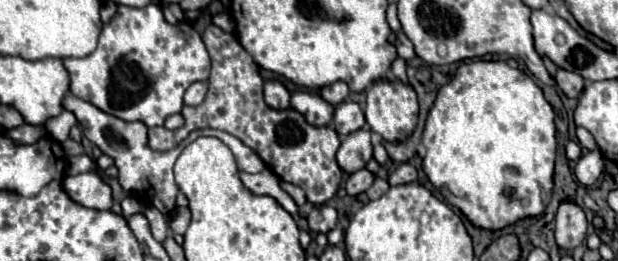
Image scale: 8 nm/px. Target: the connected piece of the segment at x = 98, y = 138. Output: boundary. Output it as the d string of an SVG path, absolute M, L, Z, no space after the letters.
M66 96L64 98L64 108L72 110L78 118L80 128L84 130L84 136L94 142L106 156L110 156L118 168L118 182L124 188L124 192L140 196L148 200L152 206L156 206L162 214L170 216L176 210L176 196L178 196L178 186L174 182L174 162L180 156L184 146L178 146L170 152L154 152L148 146L148 128L142 122L124 122L118 120L116 116L110 116L102 112L100 108L94 108L94 104L76 98L76 96Z

